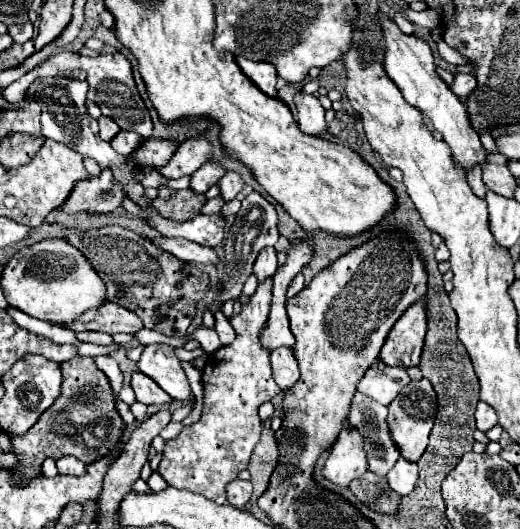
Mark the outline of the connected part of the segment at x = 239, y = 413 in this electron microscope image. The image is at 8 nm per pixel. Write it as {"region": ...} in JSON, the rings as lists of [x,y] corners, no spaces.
{"region":[[[266,279],[258,285],[258,291],[250,297],[250,303],[242,307],[242,313],[232,317],[232,327],[236,331],[236,339],[220,347],[216,353],[208,355],[206,367],[202,369],[202,385],[204,385],[204,409],[198,423],[184,427],[182,433],[166,441],[164,445],[164,459],[158,467],[158,473],[164,477],[168,485],[180,485],[180,489],[188,489],[198,495],[210,497],[214,503],[226,503],[226,485],[238,477],[242,469],[248,467],[250,453],[254,445],[260,439],[262,421],[258,417],[258,407],[264,401],[270,401],[274,395],[280,393],[280,387],[272,379],[270,369],[270,351],[266,351],[260,345],[260,329],[264,329],[264,321],[268,321],[268,309],[270,309],[270,291],[272,291],[272,279]]]}

